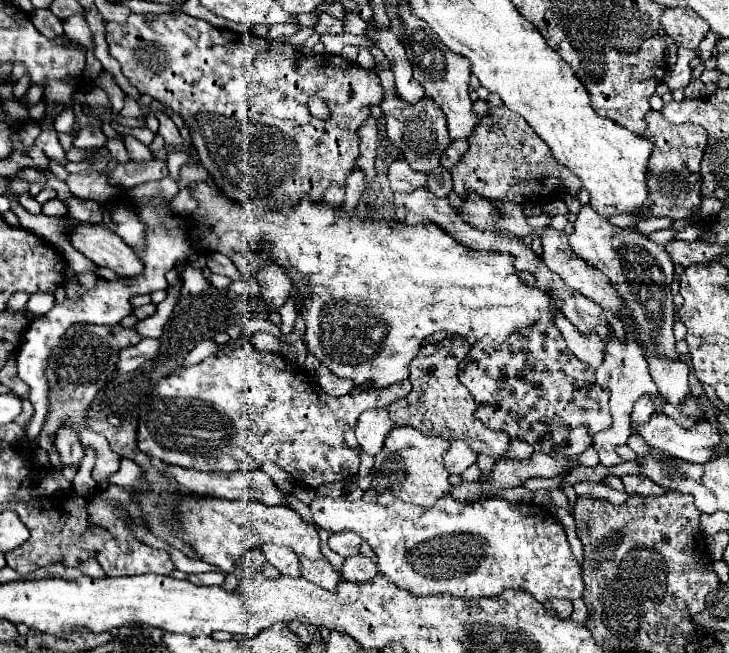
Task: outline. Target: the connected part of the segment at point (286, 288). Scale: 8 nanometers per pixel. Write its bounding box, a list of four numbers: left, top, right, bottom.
[256,265,292,311]

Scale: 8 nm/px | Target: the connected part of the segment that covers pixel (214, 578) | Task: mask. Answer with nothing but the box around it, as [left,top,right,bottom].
[188,573,226,587]

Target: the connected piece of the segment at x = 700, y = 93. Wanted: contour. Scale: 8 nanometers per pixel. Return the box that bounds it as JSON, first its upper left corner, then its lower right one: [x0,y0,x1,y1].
[684,79,708,99]

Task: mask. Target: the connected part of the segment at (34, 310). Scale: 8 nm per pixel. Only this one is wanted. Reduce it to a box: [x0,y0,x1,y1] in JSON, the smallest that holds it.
[25,291,55,316]

